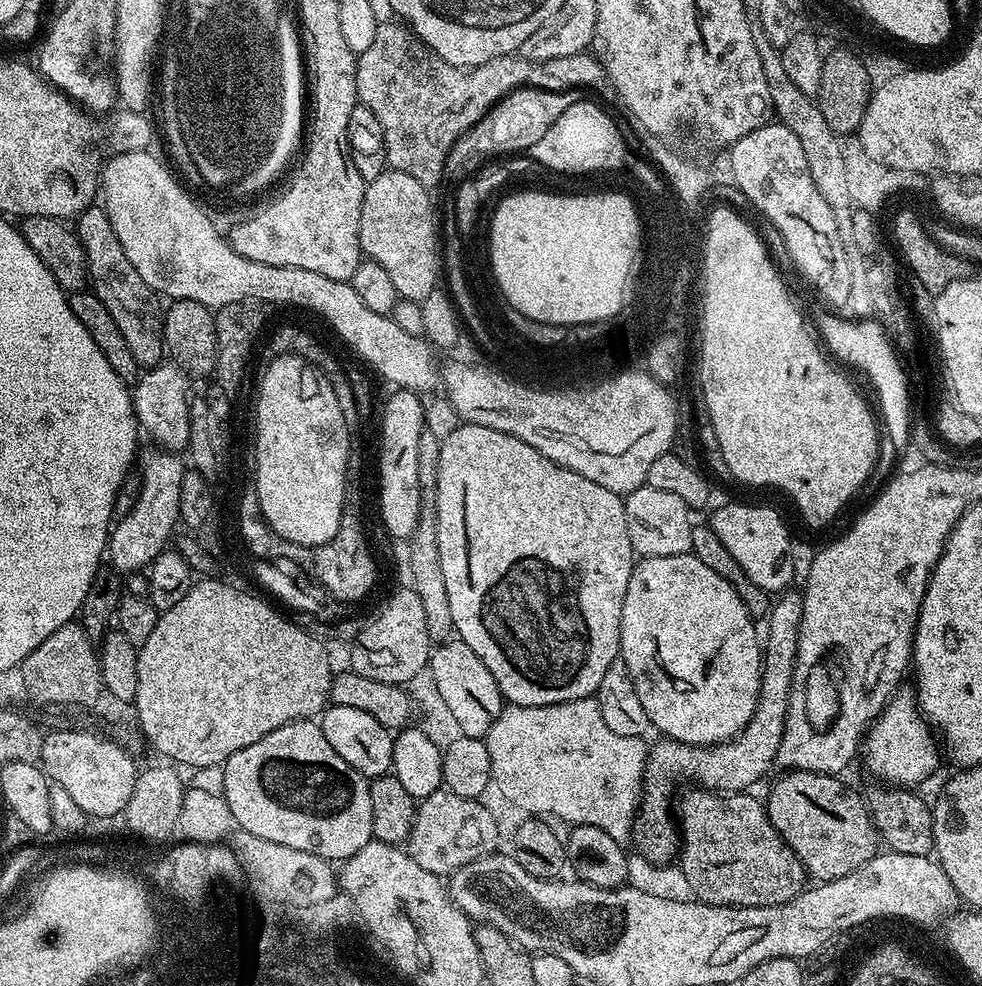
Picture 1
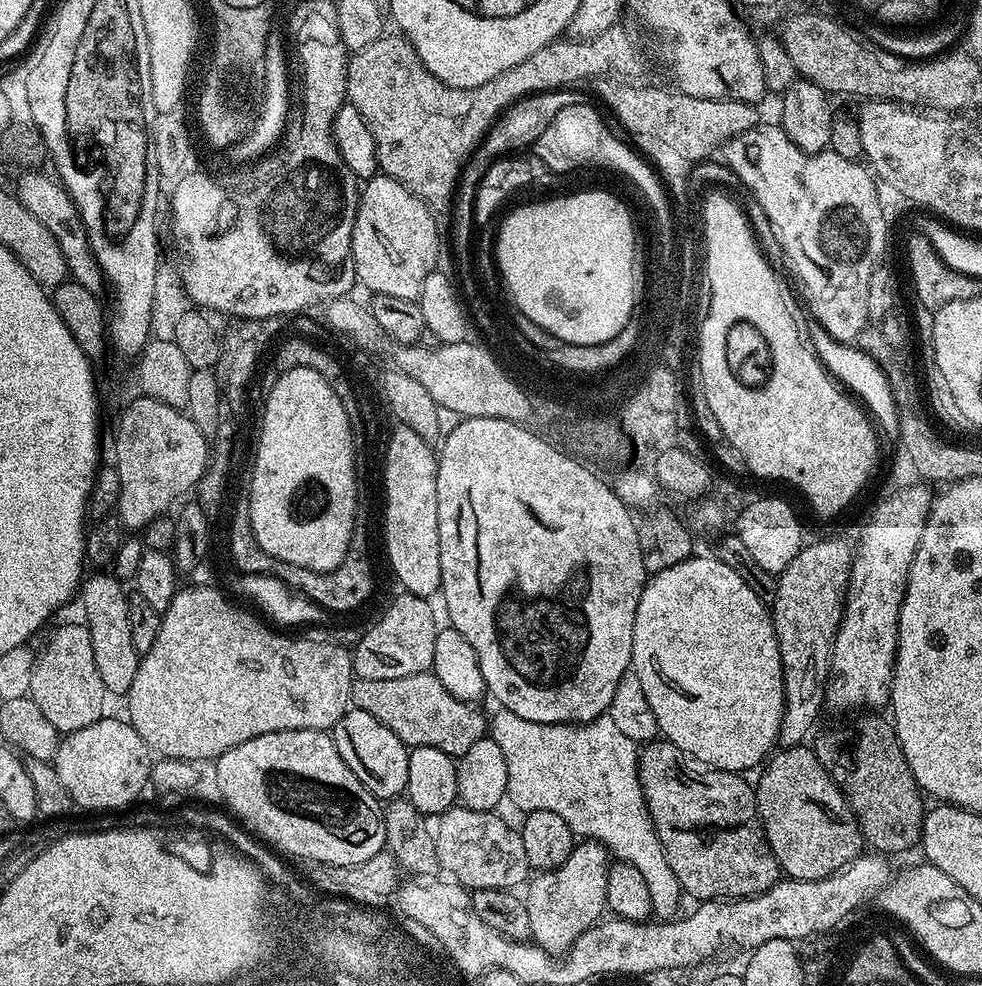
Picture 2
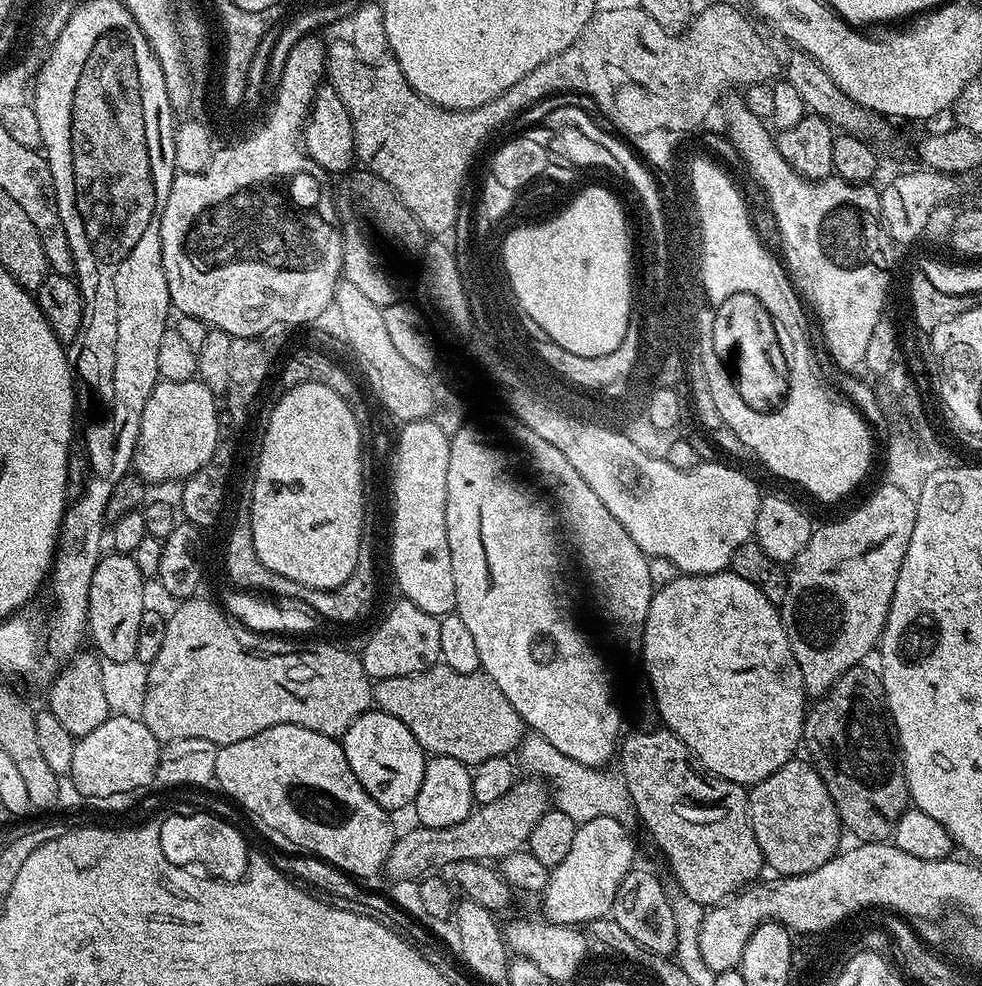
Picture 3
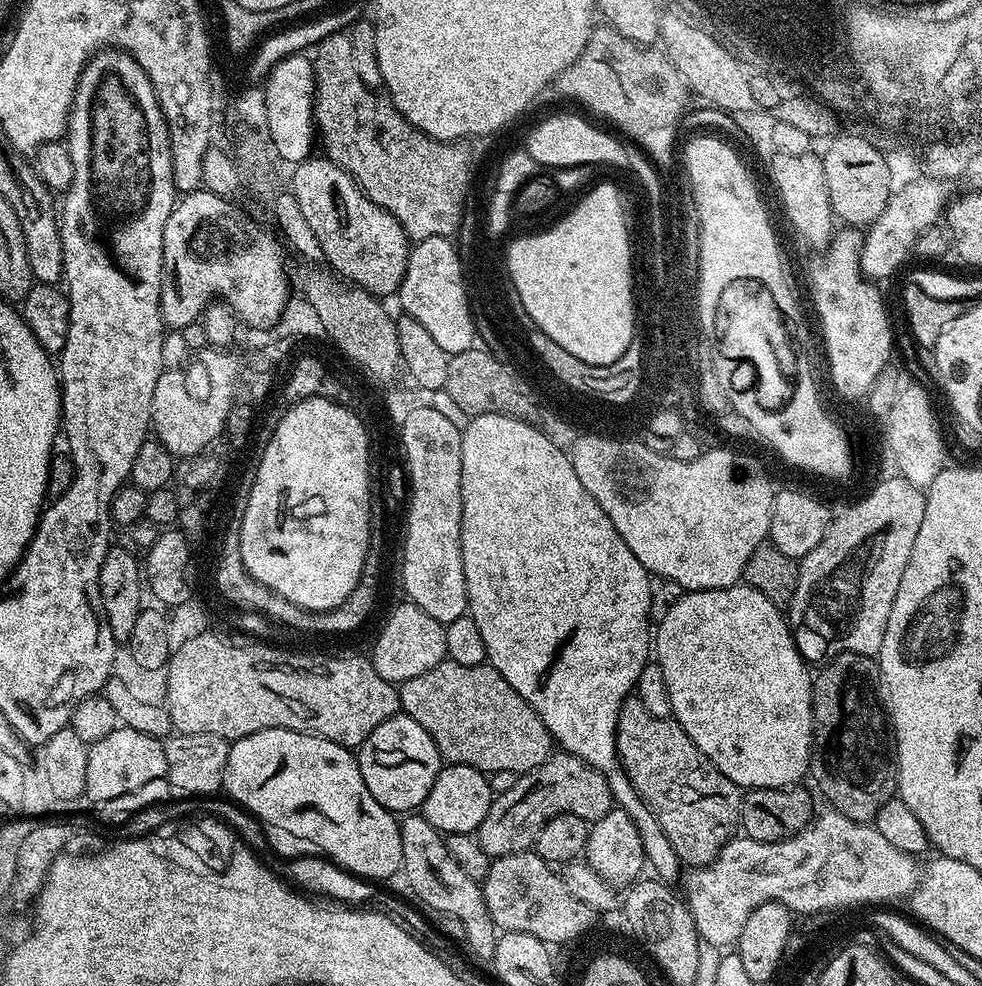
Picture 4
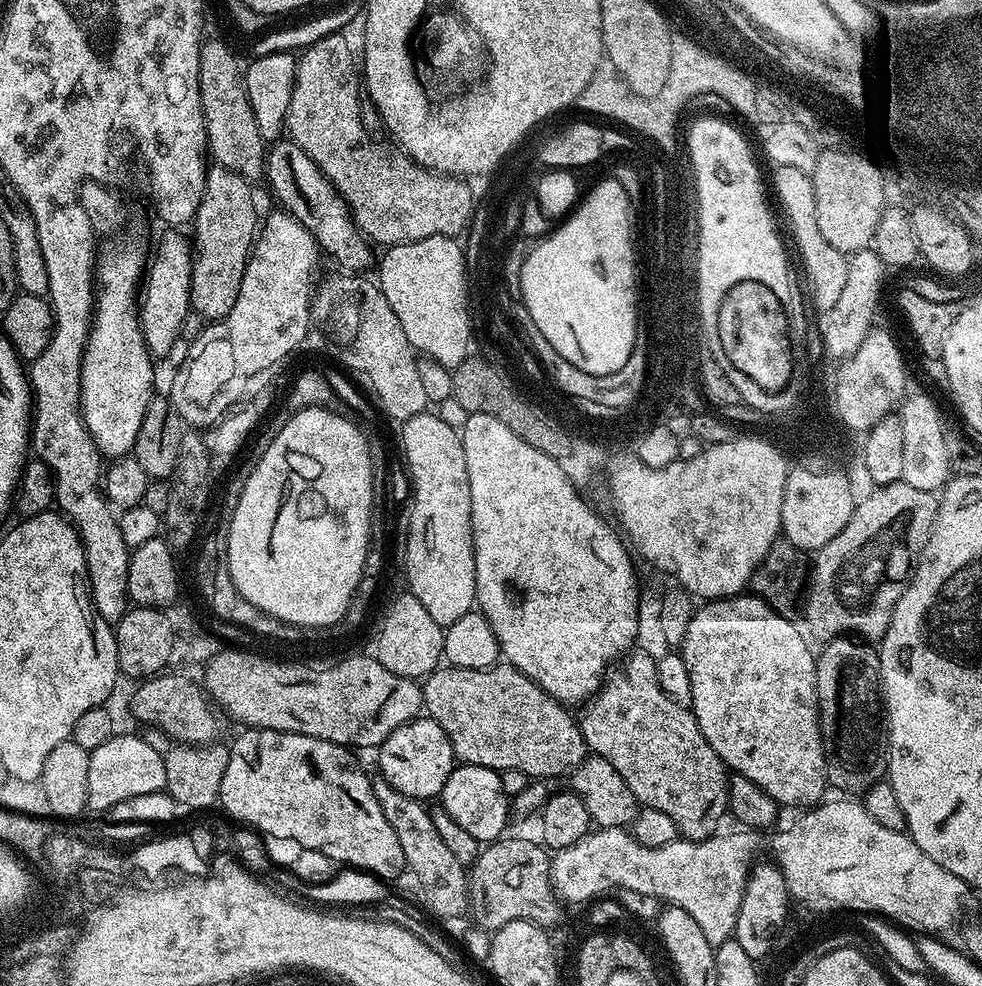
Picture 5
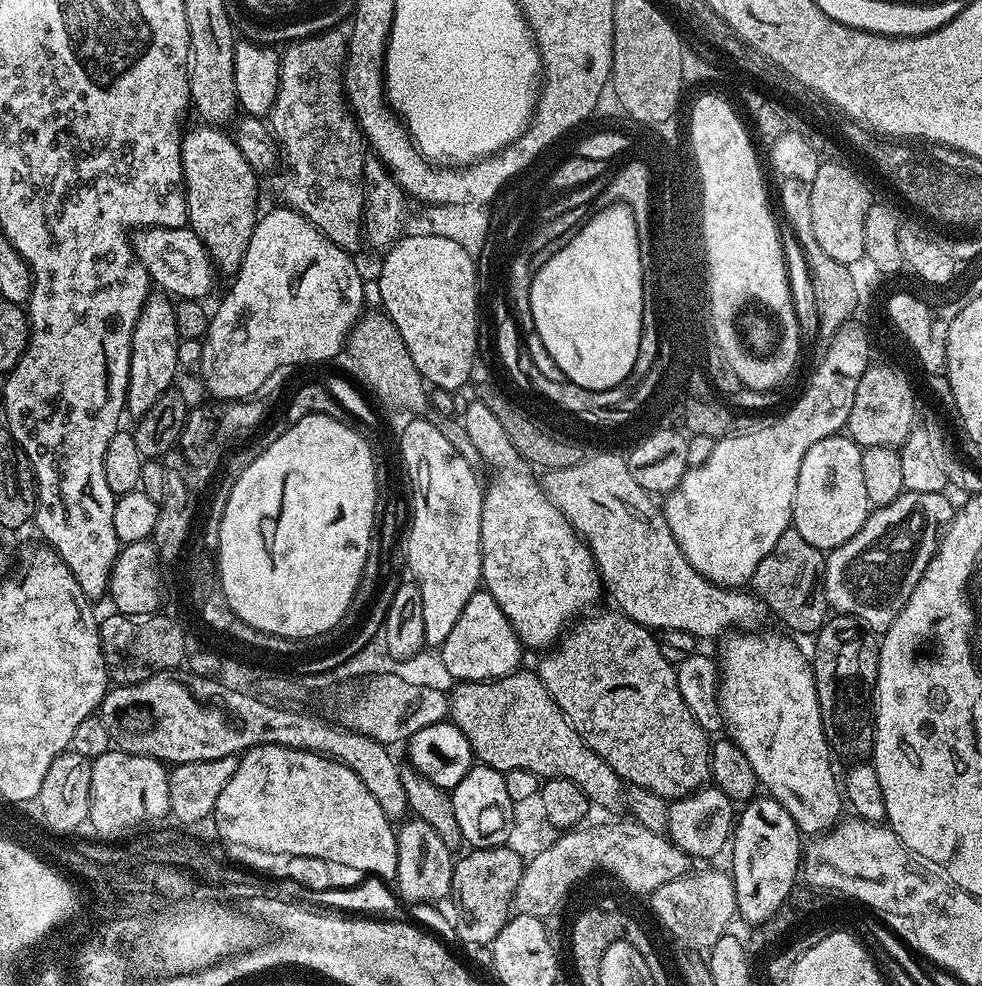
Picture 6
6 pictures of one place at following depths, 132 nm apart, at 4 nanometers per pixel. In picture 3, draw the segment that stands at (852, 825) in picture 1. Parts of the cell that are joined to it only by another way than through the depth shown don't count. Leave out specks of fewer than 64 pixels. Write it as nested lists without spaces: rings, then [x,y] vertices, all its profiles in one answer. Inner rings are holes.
[[[793,758],[787,760],[770,778],[751,785],[748,794],[748,817],[754,830],[754,838],[764,855],[764,863],[773,868],[777,877],[801,876],[810,870],[818,870],[830,862],[837,852],[841,851],[840,832],[842,825],[839,810],[826,788],[826,783],[819,777],[818,770],[807,759]]]

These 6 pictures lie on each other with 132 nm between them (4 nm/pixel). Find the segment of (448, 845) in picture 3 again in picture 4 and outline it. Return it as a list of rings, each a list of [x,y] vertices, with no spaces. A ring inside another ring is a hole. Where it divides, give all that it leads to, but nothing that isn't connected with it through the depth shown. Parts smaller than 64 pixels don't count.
[[[556,750],[546,762],[542,762],[542,766],[519,773],[514,786],[493,799],[486,818],[482,818],[482,826],[476,829],[474,835],[482,850],[493,858],[526,852],[535,845],[542,826],[546,826],[550,818],[558,814],[574,814],[595,822],[601,820],[613,806],[612,791],[602,773],[582,762],[582,758]]]

